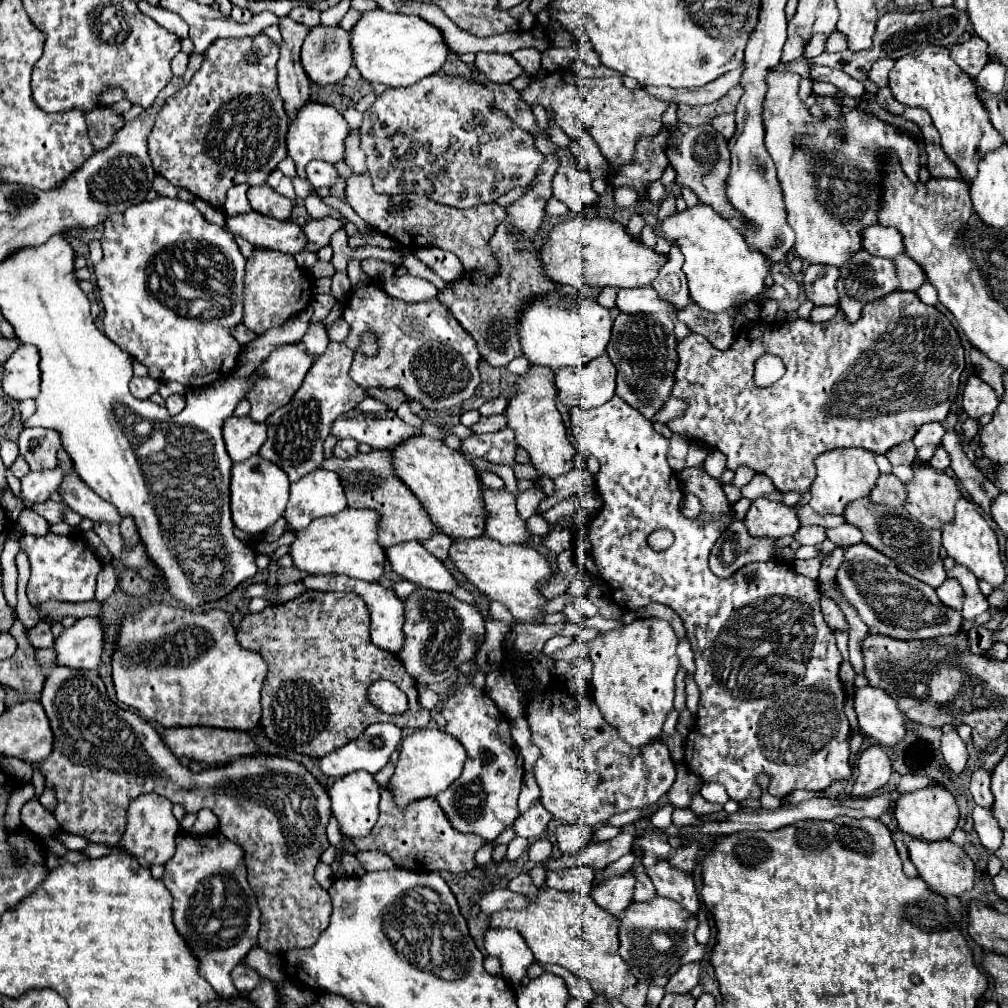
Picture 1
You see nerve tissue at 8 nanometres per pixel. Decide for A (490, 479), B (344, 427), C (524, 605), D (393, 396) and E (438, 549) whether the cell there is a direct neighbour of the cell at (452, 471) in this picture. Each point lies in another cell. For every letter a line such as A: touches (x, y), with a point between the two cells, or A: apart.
A: touches (477, 477)
B: touches (404, 439)
C: touches (467, 538)
D: apart
E: touches (445, 534)

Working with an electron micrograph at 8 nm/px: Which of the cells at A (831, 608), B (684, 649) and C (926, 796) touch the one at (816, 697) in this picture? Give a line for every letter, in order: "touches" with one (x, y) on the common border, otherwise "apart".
A: touches (822, 613)
B: touches (693, 654)
C: apart

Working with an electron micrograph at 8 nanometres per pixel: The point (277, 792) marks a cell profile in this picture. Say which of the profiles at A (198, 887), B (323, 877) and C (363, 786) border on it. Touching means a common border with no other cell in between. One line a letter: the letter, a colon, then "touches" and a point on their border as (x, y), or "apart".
A: touches (246, 880)
B: touches (315, 878)
C: touches (330, 802)

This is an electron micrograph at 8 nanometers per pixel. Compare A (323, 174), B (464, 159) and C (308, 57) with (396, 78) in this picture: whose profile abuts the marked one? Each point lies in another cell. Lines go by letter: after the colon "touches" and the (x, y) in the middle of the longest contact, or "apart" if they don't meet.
A: apart
B: touches (412, 83)
C: touches (351, 48)

